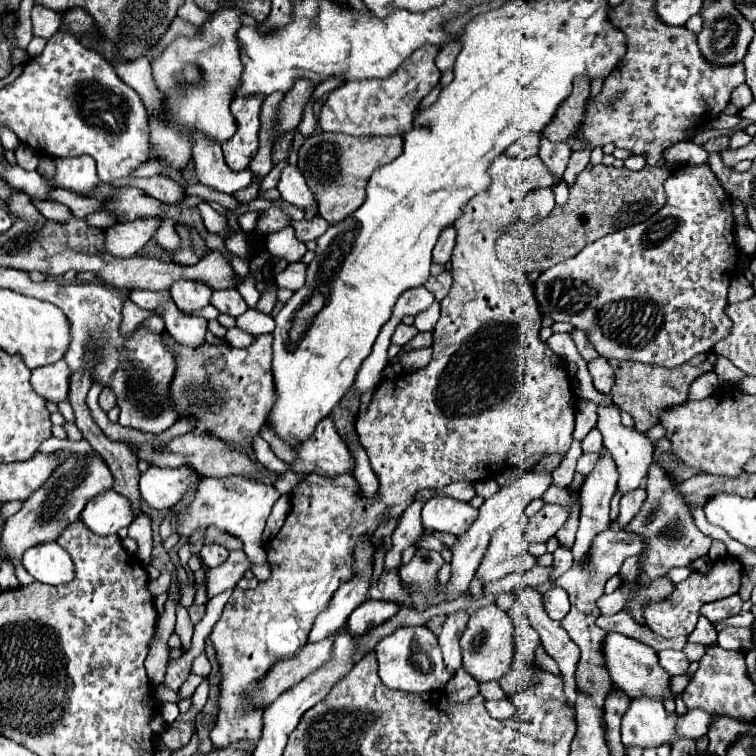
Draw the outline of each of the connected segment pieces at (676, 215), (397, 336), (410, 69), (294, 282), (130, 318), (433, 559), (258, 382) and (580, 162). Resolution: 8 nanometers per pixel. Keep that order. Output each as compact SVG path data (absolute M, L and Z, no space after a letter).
M700 164L700 166L680 166L676 168L670 178L664 182L664 190L666 190L666 204L646 222L640 222L636 226L630 226L626 230L618 230L612 232L596 242L592 242L590 246L586 246L582 252L578 252L574 258L560 262L552 268L548 268L544 274L538 276L538 280L534 282L534 294L538 298L540 304L540 312L556 322L568 322L580 330L584 330L592 340L596 352L600 356L606 358L618 358L618 360L636 360L636 362L648 362L648 364L656 364L656 366L664 366L664 368L676 368L684 362L688 362L690 358L694 358L696 354L704 354L710 352L716 342L720 342L722 338L726 338L732 330L732 320L726 316L726 306L728 306L728 286L730 286L730 276L734 278L736 270L738 270L738 246L734 240L734 216L732 216L732 202L726 194L726 190L720 186L716 174L712 172L710 164Z
M400 324L396 328L396 332L392 334L392 344L398 344L398 346L404 346L408 344L414 336L418 334L418 330L414 326L406 326L406 324Z
M422 46L396 70L396 76L386 80L356 80L344 82L340 88L330 92L326 104L322 106L318 124L324 132L342 132L350 136L392 136L404 134L404 130L412 124L416 108L420 100L438 84L440 70L436 72L436 48Z
M304 262L288 264L280 272L280 288L290 288L296 292L304 286L304 280L306 280L306 264Z
M124 302L124 334L132 332L132 326L144 322L150 316L158 316L156 310L142 310L140 306L136 306L134 302Z
M418 548L414 558L406 566L400 566L400 578L402 582L416 586L416 590L432 592L436 588L436 572L442 564L444 560L438 552Z
M164 334L164 342L180 354L180 370L172 382L172 398L178 414L190 414L198 418L194 432L212 432L220 440L250 444L248 438L258 434L266 422L268 412L276 404L276 390L272 380L272 336L254 336L248 348L222 348L206 344L200 350L192 350L174 342Z
M590 148L586 150L582 150L582 154L580 154L580 150L576 150L574 154L572 154L572 158L570 158L570 162L568 162L568 168L566 168L566 172L564 172L564 182L570 186L572 182L574 182L574 178L576 178L576 174L580 172L580 170L584 170L586 166L588 166L588 162L590 162Z

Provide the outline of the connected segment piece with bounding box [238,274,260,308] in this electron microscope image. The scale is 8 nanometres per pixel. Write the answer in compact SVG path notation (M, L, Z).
M250 274L246 277L246 282L238 286L238 292L242 294L242 298L250 308L256 306L258 298L260 298L260 292L256 289L256 282L253 278L250 278Z

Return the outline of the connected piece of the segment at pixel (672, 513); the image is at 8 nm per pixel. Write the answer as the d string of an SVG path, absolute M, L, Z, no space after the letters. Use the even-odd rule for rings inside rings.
M652 464L650 470L648 470L646 492L648 492L648 498L646 498L644 506L634 516L634 520L626 526L626 530L636 530L636 532L648 534L648 542L652 542L652 546L648 546L648 550L642 554L644 556L644 574L638 580L634 580L634 582L642 584L642 590L626 606L626 608L632 610L632 614L636 614L636 618L640 618L640 622L644 622L642 620L642 604L644 602L648 602L648 600L664 600L670 594L672 582L666 580L666 572L672 566L686 566L692 558L706 556L708 548L712 544L712 538L704 536L696 528L688 506L684 504L684 500L676 492L676 488L674 488L672 480L668 478L668 474L664 470L660 470L656 464Z

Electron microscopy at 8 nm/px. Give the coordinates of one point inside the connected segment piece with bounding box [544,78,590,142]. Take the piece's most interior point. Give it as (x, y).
(568, 119)

